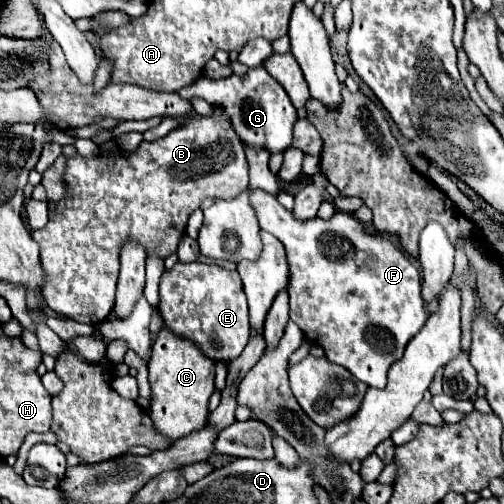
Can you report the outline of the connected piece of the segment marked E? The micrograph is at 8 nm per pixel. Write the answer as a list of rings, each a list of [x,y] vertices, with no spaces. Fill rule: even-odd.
[[[176,263],[162,275],[158,311],[164,323],[178,335],[192,339],[214,361],[236,359],[248,339],[248,303],[236,271],[208,263]]]

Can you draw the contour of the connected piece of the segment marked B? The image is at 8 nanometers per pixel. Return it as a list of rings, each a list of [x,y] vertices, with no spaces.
[[[216,107],[212,117],[192,115],[182,127],[178,127],[172,133],[168,133],[166,137],[156,139],[156,141],[142,141],[136,147],[136,151],[130,153],[130,155],[126,155],[124,151],[118,151],[112,161],[108,157],[104,157],[104,155],[82,157],[82,155],[76,153],[76,155],[66,159],[66,171],[64,171],[62,179],[64,179],[66,195],[68,197],[58,201],[56,207],[48,211],[48,223],[42,229],[32,231],[34,241],[40,245],[40,259],[42,259],[44,271],[46,271],[46,283],[44,283],[42,295],[44,295],[44,301],[46,301],[46,305],[50,309],[54,309],[58,313],[64,313],[68,319],[74,319],[78,323],[96,325],[96,323],[102,323],[112,313],[112,307],[114,307],[114,291],[116,291],[116,279],[118,279],[118,269],[120,269],[120,245],[126,239],[132,239],[132,241],[140,243],[146,249],[148,257],[158,257],[158,259],[166,259],[168,255],[176,253],[180,239],[186,235],[186,221],[188,221],[190,213],[196,211],[206,197],[212,197],[212,199],[232,199],[238,193],[242,193],[244,189],[248,189],[248,163],[246,163],[246,155],[244,155],[244,143],[238,139],[238,135],[234,135],[234,129],[230,127],[230,121],[224,117],[222,109]]]

